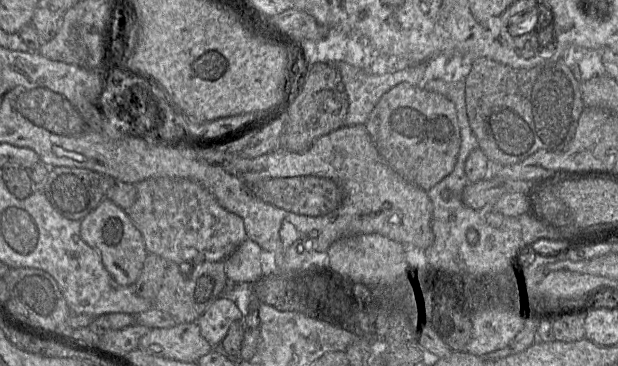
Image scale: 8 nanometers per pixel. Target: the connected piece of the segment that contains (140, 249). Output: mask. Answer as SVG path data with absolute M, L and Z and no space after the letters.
M104 198L80 222L81 238L99 253L103 265L113 279L122 286L134 284L142 271L148 252L143 236L132 222L128 212L108 198Z

